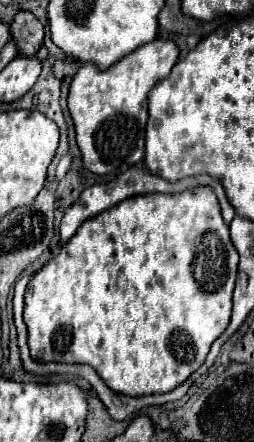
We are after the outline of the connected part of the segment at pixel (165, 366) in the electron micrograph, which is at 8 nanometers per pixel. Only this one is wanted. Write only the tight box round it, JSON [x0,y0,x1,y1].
[24,186,238,396]

